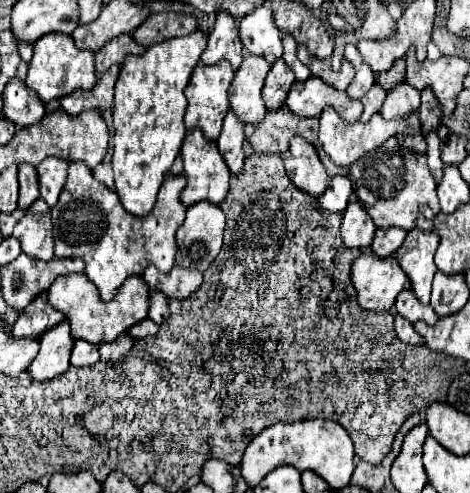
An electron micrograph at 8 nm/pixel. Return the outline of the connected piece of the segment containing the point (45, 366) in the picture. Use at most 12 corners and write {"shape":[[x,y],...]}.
{"shape":[[62,320],[42,334],[38,356],[28,366],[34,380],[66,372],[74,338]]}

